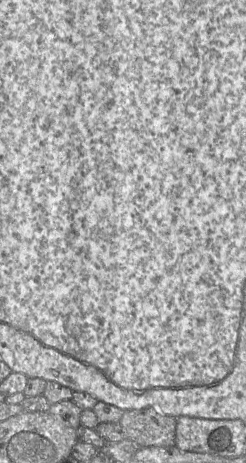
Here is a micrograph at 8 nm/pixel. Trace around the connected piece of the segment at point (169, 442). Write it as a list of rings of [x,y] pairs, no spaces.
[[[156,409],[127,410],[120,419],[126,439],[141,447],[175,446],[176,418]]]

